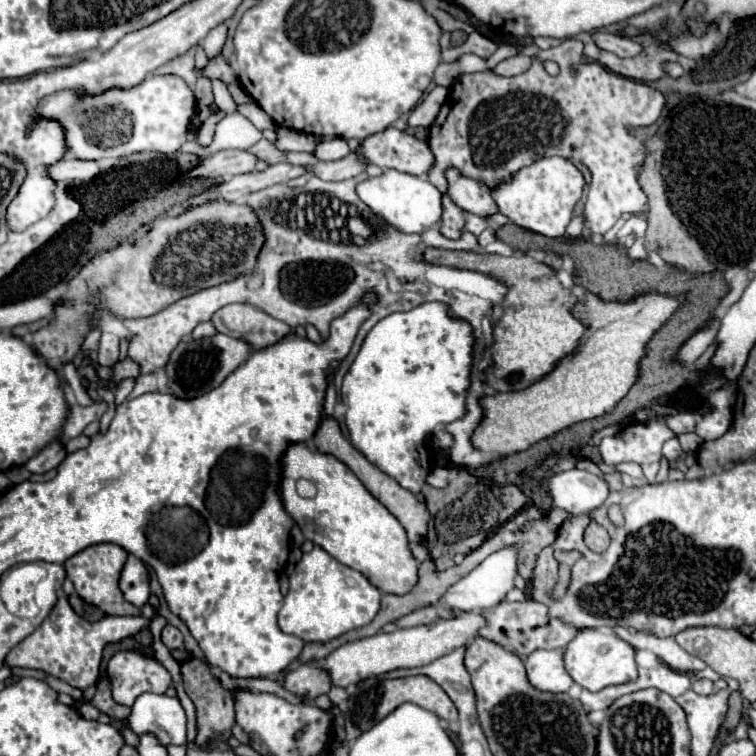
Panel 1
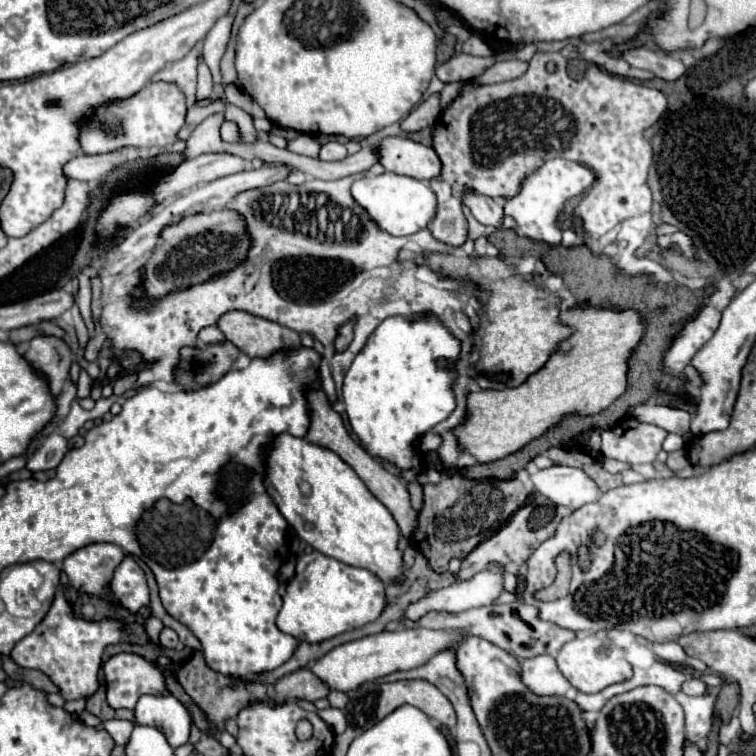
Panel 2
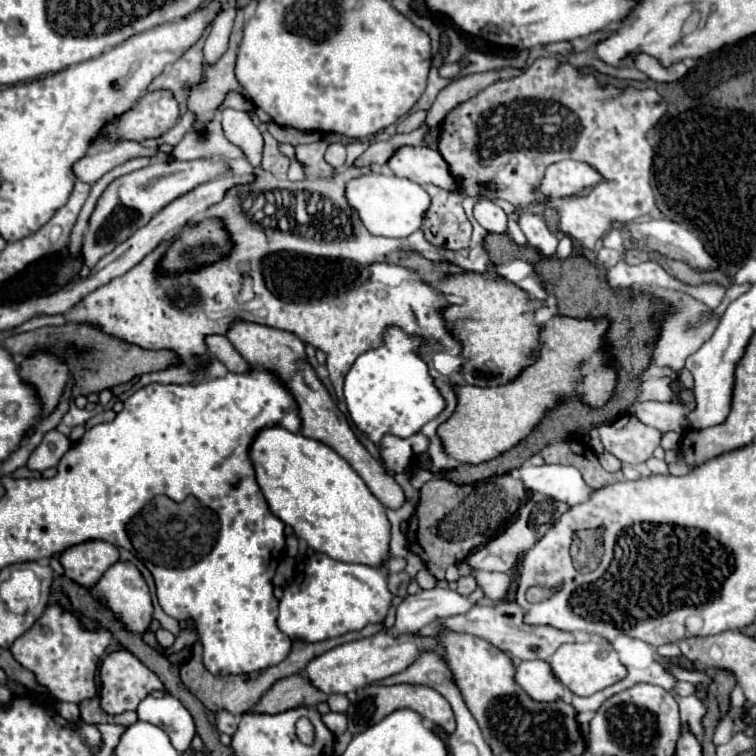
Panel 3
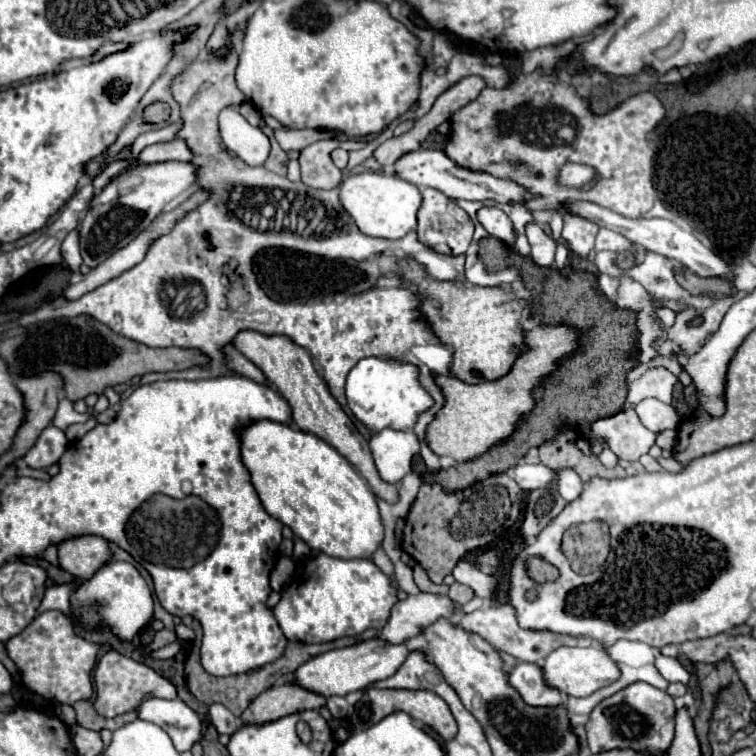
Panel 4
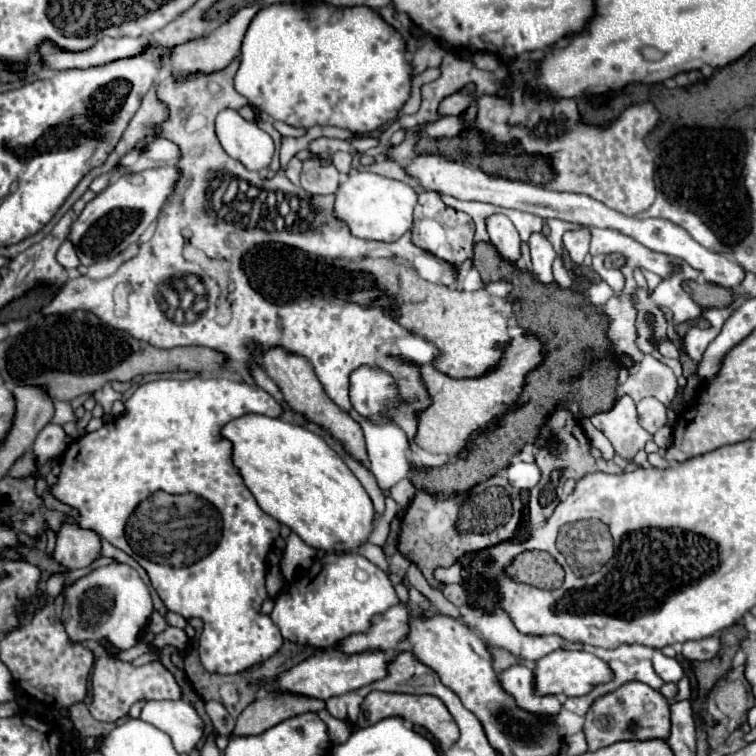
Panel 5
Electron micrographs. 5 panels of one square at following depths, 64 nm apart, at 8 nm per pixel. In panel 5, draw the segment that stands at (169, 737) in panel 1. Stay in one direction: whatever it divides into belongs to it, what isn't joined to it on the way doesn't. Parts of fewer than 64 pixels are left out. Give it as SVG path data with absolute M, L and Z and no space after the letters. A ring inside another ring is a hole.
M150 700L144 704L140 720L166 732L172 738L176 752L180 754L190 752L204 734L202 718L194 706L184 700Z

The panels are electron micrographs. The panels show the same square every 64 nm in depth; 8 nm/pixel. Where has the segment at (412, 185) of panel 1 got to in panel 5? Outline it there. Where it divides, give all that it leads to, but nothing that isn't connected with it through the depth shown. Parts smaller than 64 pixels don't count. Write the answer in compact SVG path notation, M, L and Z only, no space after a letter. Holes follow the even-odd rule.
M352 170L336 192L334 212L336 216L340 216L340 220L344 220L352 228L354 236L360 236L364 240L394 242L412 228L412 210L416 202L418 202L418 194L406 182L364 170L362 172Z

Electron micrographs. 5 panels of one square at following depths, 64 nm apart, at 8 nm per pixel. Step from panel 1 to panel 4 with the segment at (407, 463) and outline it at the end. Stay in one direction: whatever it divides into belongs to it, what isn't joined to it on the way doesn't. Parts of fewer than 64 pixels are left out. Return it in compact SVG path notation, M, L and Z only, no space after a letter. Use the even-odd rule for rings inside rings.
M362 358L348 374L346 380L346 400L352 414L370 430L380 432L382 428L392 430L412 430L418 416L432 408L432 396L420 384L418 366L394 358Z

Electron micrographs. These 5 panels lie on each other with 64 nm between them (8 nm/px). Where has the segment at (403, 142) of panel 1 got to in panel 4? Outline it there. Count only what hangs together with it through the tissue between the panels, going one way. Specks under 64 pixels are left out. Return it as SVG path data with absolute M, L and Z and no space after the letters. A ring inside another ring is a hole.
M420 148L414 152L406 152L404 156L400 156L394 164L394 172L398 178L408 180L420 188L436 188L440 192L444 192L450 198L466 198L466 200L496 200L496 202L520 202L524 198L528 198L528 192L524 192L524 188L520 188L518 184L510 182L510 180L500 180L494 178L490 174L484 172L472 172L466 168L456 166L442 150L428 150L428 148Z

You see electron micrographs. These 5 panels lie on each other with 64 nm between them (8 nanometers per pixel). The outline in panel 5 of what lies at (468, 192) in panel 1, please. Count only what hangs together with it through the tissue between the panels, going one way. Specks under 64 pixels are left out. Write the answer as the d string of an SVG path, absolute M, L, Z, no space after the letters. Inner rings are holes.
M492 214L486 218L490 242L500 248L500 256L516 262L520 258L520 236L514 224L504 214Z

